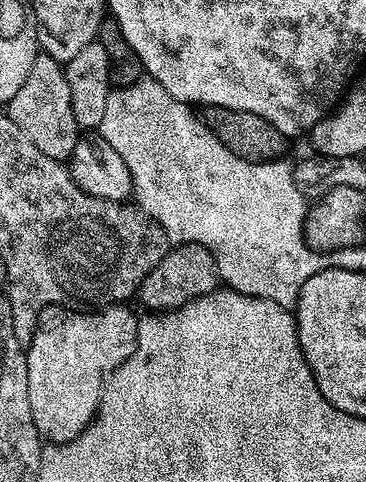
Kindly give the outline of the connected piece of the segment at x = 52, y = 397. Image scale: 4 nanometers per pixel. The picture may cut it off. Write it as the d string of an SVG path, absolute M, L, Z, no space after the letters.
M52 303L43 307L39 313L39 324L35 334L31 337L31 344L26 346L25 352L27 355L27 374L29 375L29 407L33 411L33 423L37 427L37 431L44 438L50 439L55 443L62 443L72 436L88 417L92 414L93 408L98 404L99 395L103 388L103 382L108 373L112 369L116 369L125 359L129 359L131 352L135 350L135 344L139 338L139 317L130 309L130 304L127 303L107 303L102 307L95 307L92 313L86 313L83 309L66 309L66 304Z

